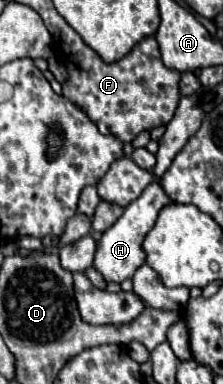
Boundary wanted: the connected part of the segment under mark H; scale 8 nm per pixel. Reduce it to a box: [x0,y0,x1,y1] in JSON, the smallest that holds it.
[93,178,173,284]

